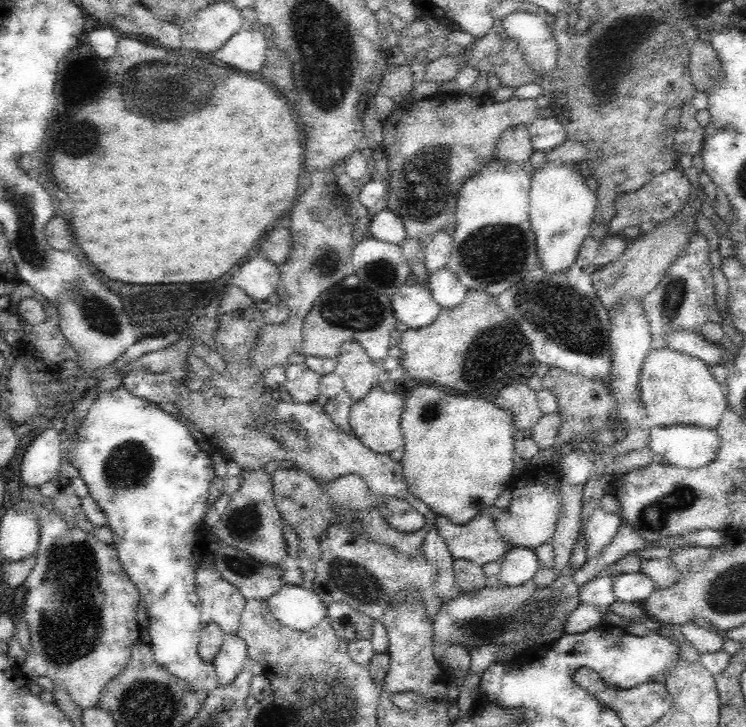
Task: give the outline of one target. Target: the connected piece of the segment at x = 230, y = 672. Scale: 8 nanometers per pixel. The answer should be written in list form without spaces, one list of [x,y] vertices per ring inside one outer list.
[[[226,634],[222,647],[212,665],[220,686],[226,686],[248,667],[248,646],[237,634]]]

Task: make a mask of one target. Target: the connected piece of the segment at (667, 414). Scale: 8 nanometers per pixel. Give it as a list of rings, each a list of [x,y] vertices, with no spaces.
[[[657,340],[651,341],[651,348],[640,368],[638,386],[645,421],[651,428],[694,424],[716,429],[724,410],[729,406],[727,395],[709,364],[668,346],[662,348]]]

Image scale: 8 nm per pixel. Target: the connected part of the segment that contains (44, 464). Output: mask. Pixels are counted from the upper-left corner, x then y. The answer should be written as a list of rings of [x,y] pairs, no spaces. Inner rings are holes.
[[[46,428],[33,439],[21,463],[22,484],[36,488],[56,479],[63,462],[60,455],[60,435],[55,429]]]

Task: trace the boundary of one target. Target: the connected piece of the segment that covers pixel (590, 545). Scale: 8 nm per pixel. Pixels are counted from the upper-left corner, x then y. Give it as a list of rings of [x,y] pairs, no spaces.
[[[601,506],[596,507],[589,515],[582,535],[586,543],[587,558],[594,558],[616,534],[621,525],[621,516],[617,512],[607,512]]]

